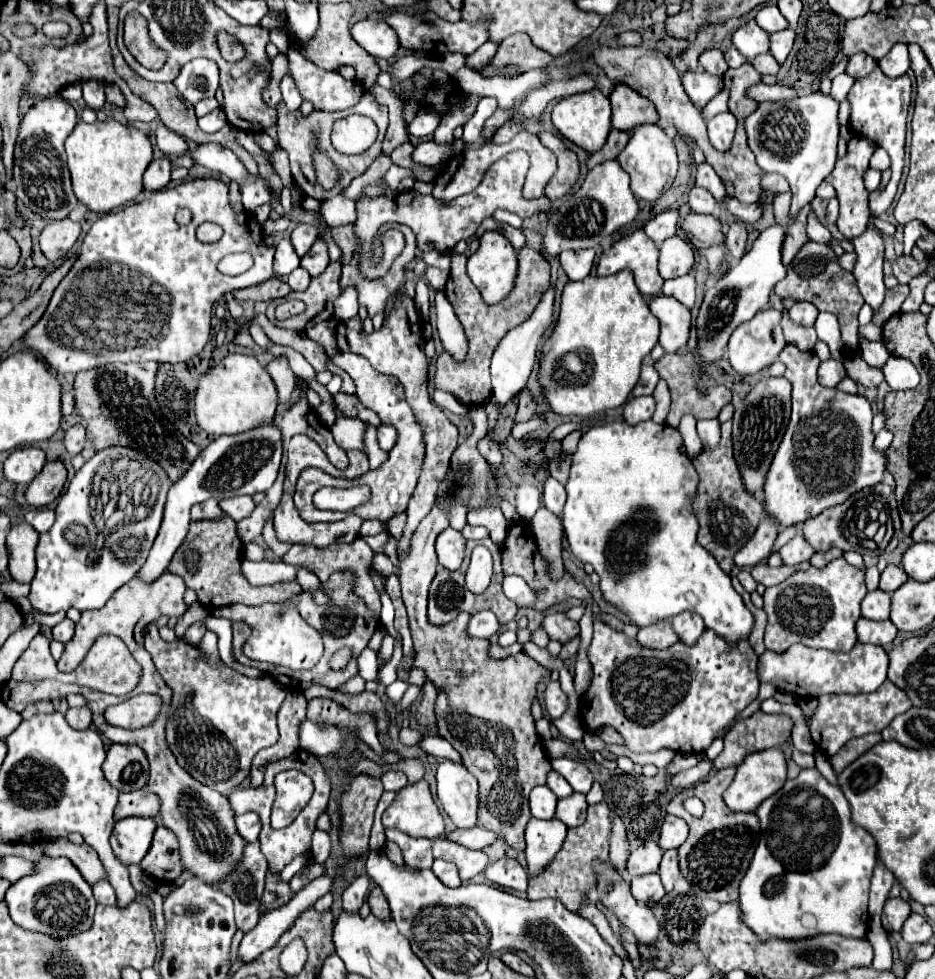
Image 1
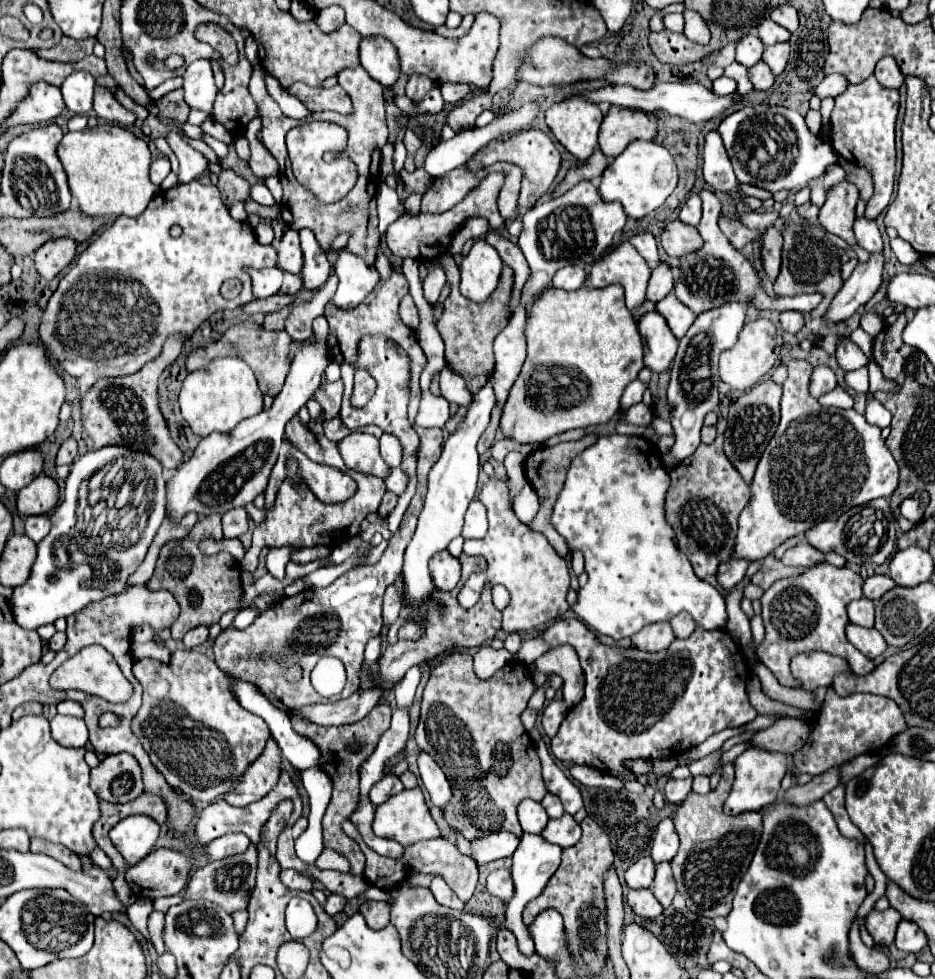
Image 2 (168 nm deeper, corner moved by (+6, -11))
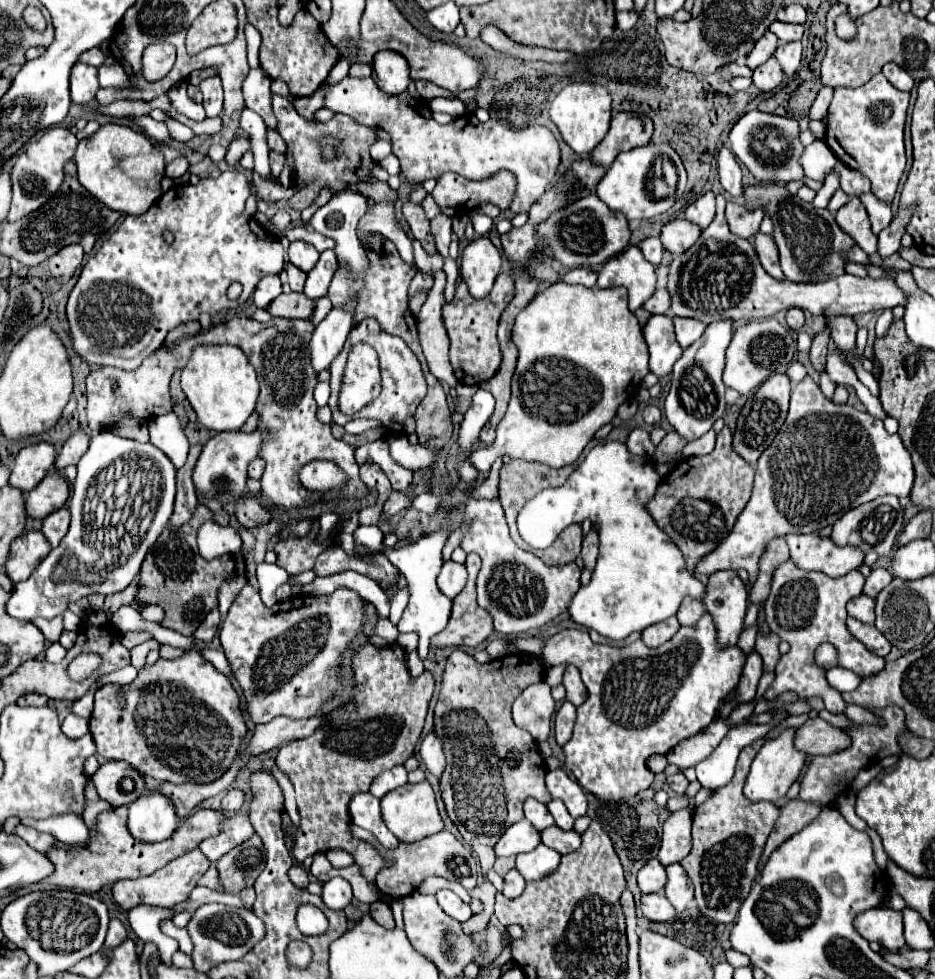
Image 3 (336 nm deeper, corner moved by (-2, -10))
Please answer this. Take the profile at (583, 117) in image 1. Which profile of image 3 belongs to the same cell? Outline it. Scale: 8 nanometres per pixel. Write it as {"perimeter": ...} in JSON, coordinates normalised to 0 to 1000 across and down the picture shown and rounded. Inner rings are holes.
{"perimeter":[[[607,86],[605,90],[599,92],[599,96],[593,100],[588,108],[588,121],[597,129],[601,141],[605,147],[618,157],[618,159],[629,159],[648,139],[652,131],[652,96],[646,88],[640,86]]]}

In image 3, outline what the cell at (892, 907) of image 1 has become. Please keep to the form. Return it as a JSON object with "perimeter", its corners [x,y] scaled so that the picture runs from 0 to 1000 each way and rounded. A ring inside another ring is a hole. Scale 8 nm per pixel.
{"perimeter":[[[941,925],[926,930],[924,934],[918,934],[913,940],[913,948],[924,956],[928,962],[937,960],[945,970],[958,972],[967,966],[967,954],[965,954],[965,934]]]}

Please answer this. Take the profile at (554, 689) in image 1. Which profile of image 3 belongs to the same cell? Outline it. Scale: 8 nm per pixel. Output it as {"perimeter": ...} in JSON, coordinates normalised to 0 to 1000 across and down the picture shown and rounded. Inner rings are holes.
{"perimeter":[[[605,715],[599,721],[599,725],[595,727],[595,733],[593,733],[593,748],[595,748],[597,762],[603,762],[610,756],[612,744],[614,744],[614,735],[616,735],[616,721]]]}

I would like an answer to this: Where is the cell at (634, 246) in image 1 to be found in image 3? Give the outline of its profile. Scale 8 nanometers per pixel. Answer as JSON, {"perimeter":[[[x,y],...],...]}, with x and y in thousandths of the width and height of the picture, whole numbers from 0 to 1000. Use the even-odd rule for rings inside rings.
{"perimeter":[[[672,251],[661,261],[652,264],[640,278],[640,292],[655,294],[667,292],[672,296],[674,317],[684,315],[702,296],[702,278],[687,261],[682,251]]]}

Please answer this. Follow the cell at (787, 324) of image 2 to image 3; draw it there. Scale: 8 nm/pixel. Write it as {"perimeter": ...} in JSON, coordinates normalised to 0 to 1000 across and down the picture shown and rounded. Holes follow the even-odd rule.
{"perimeter":[[[845,315],[843,321],[841,321],[841,329],[843,329],[843,333],[847,337],[851,337],[851,339],[858,337],[858,333],[860,333],[860,319],[856,315]]]}

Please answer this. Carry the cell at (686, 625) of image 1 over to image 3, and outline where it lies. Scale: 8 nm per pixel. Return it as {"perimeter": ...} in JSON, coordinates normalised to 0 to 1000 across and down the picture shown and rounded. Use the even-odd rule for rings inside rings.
{"perimeter":[[[734,611],[734,615],[729,615],[723,629],[729,639],[742,639],[751,631],[753,625],[755,625],[755,621],[751,619],[751,615],[744,615],[742,611]]]}

